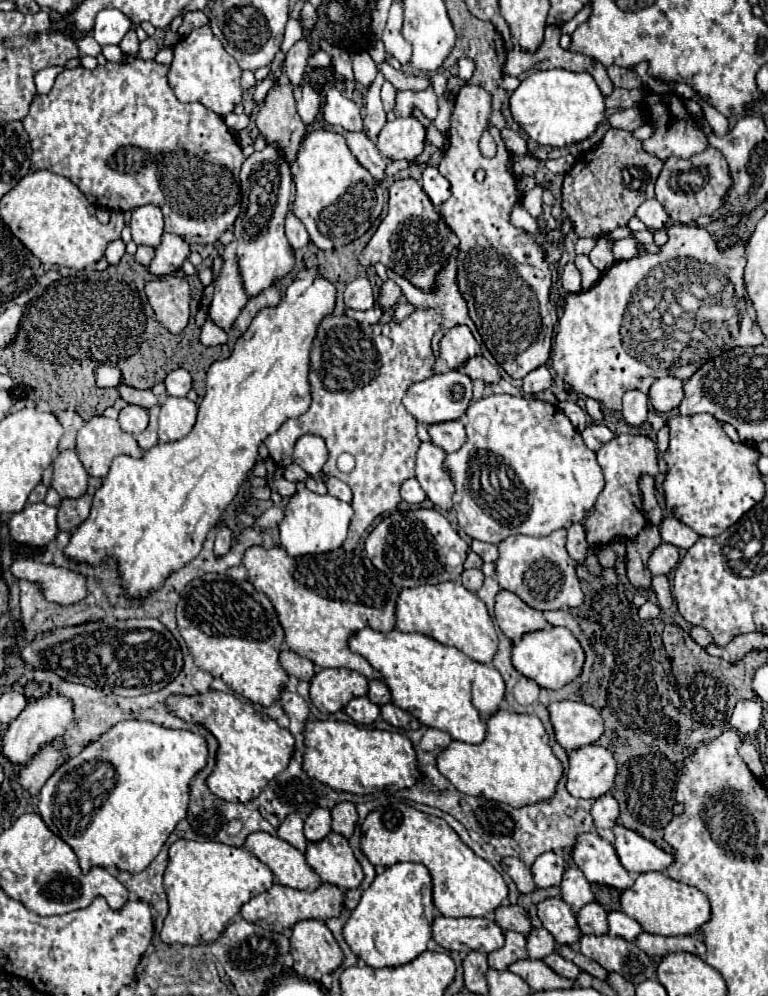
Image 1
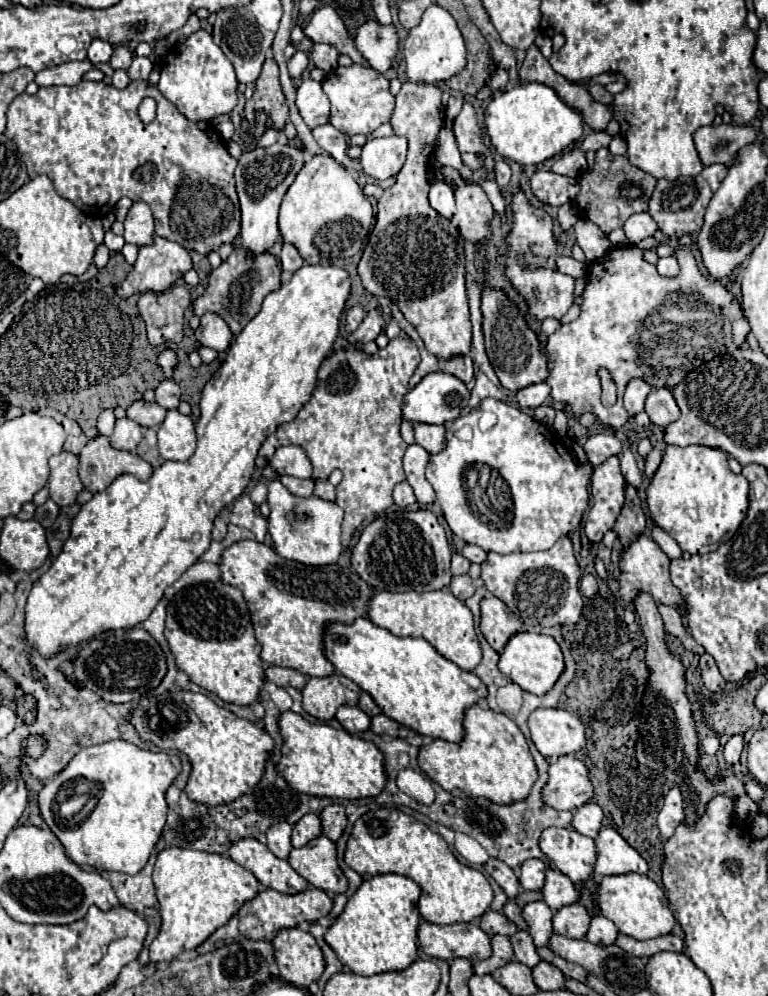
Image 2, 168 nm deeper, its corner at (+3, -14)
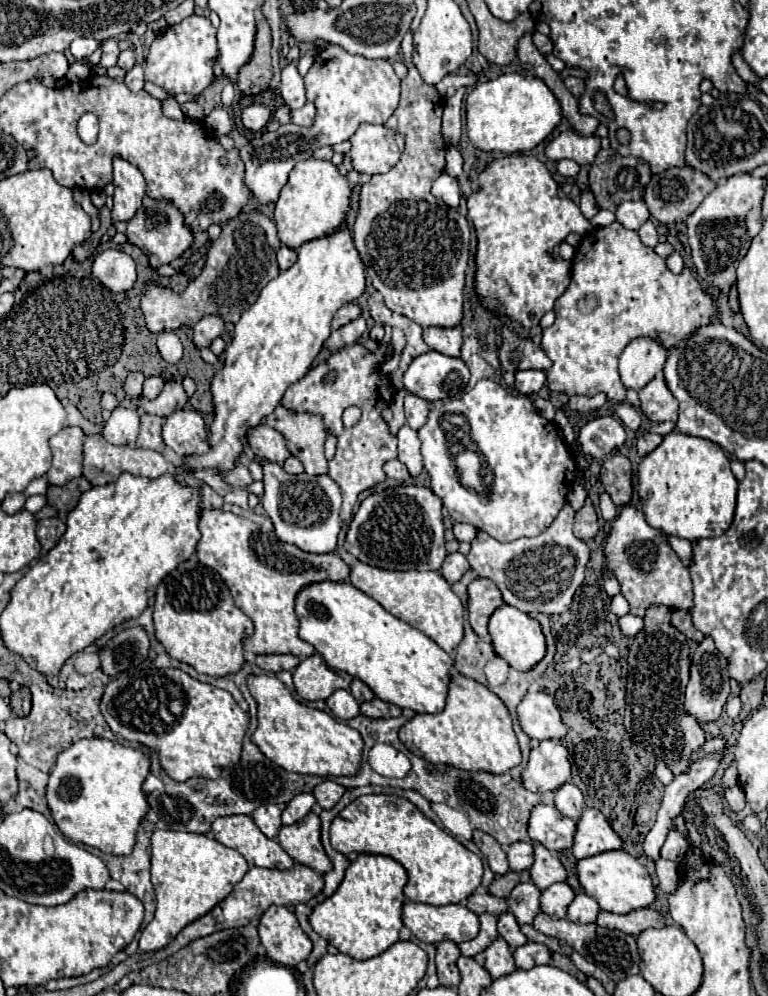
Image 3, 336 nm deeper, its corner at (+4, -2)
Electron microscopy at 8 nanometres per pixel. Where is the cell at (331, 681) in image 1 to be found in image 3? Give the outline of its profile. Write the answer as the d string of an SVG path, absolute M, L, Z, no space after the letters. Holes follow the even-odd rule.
M313 654L293 670L293 684L303 700L325 700L335 690L349 690L351 676L329 668L319 654Z

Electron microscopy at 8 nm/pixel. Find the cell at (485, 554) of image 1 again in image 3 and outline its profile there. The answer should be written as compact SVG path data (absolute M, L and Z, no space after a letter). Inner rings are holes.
M455 522L453 524L453 534L459 542L471 542L473 536L477 536L477 528L471 526L471 524L461 524L461 522Z

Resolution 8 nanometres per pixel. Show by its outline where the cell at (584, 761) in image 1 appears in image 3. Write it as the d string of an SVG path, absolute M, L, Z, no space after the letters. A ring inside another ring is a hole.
M541 740L531 748L527 766L521 772L521 784L531 792L553 792L571 778L571 762L565 746L553 740Z

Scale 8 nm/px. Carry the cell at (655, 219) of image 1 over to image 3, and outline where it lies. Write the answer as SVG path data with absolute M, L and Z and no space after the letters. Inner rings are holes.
M643 200L621 202L615 210L615 216L617 216L617 222L627 230L639 230L651 218Z

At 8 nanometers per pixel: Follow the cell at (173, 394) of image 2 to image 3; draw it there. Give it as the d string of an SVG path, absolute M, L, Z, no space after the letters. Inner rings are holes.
M151 376L151 378L145 378L145 382L143 382L143 392L141 392L141 396L145 398L145 400L153 400L153 398L157 398L159 394L161 394L161 390L163 390L163 378L159 378L159 376Z

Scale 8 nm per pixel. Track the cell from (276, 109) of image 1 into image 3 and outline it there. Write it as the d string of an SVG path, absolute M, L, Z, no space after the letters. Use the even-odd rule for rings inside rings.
M259 18L253 54L245 66L239 68L239 90L243 94L257 94L269 86L271 70L271 30L265 18Z

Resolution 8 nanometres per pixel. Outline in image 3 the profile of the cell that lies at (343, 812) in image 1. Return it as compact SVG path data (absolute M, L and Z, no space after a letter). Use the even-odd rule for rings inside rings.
M323 780L323 784L317 784L313 788L313 796L315 796L317 804L323 810L333 808L339 802L339 798L343 796L343 792L345 792L345 788L339 786L339 784L335 784L335 782L331 782L331 780Z

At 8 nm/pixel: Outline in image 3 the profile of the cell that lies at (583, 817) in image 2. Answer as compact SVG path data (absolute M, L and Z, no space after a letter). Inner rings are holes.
M565 782L553 794L555 794L555 808L563 816L573 818L573 820L577 820L577 816L581 816L581 808L585 808L585 798L575 784Z

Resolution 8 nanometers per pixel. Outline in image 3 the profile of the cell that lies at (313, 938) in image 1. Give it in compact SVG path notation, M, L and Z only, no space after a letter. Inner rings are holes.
M269 906L259 918L259 938L267 956L281 966L295 968L313 948L295 914L285 906Z

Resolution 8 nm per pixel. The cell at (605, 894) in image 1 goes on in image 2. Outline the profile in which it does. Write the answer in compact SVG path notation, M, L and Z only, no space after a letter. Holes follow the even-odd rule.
M592 878L588 882L582 882L578 886L580 892L580 904L590 912L590 916L598 916L600 908L598 908L598 880Z

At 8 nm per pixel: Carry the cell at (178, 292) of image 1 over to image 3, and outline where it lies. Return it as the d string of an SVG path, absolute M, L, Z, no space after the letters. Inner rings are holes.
M257 208L249 212L239 212L239 216L231 218L223 226L221 236L207 252L203 272L189 282L185 292L175 294L159 284L147 286L147 292L141 300L147 328L155 334L176 330L181 326L193 328L201 318L209 314L217 314L225 322L235 324L245 312L245 308L255 304L261 288L265 288L265 284L269 284L269 280L279 274L275 246L281 246L281 242L277 238L277 228L271 218L267 218Z

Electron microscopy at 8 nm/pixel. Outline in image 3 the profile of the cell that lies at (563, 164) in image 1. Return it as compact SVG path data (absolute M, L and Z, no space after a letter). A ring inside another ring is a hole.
M561 132L545 146L545 156L549 160L563 160L571 158L577 164L591 164L595 160L595 154L599 152L599 136L579 136L577 132Z

